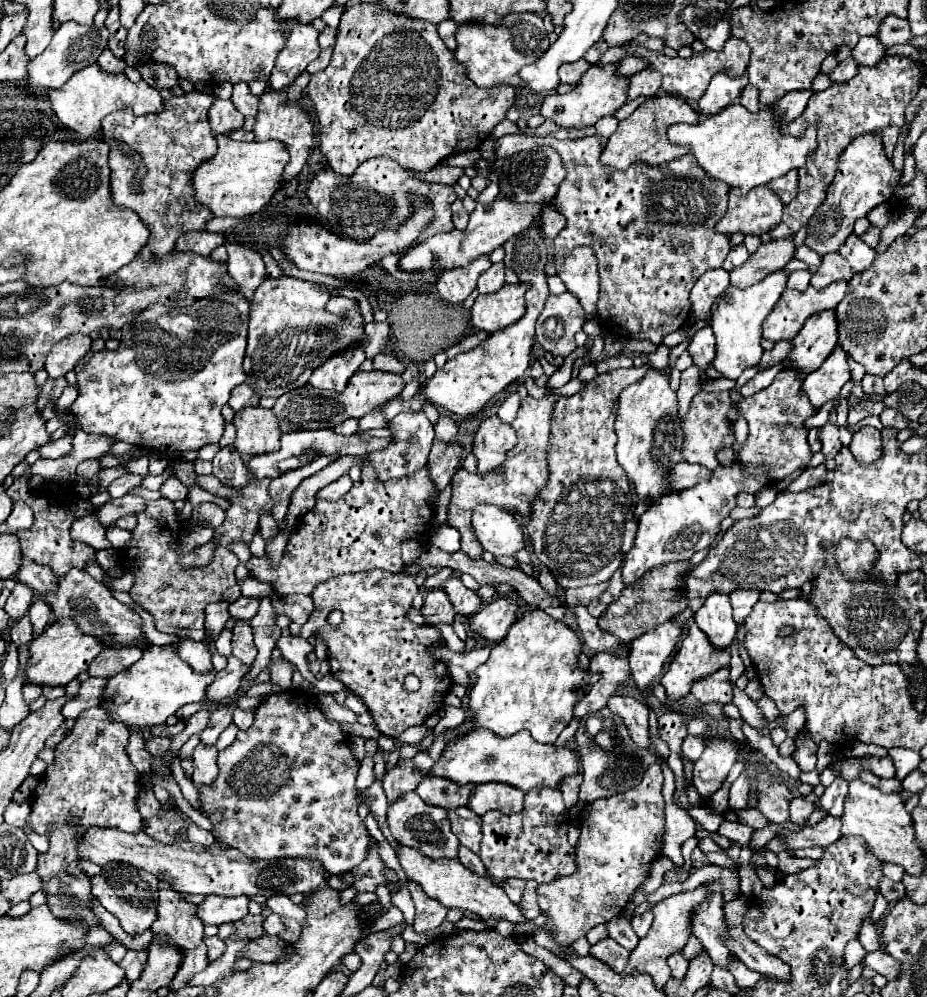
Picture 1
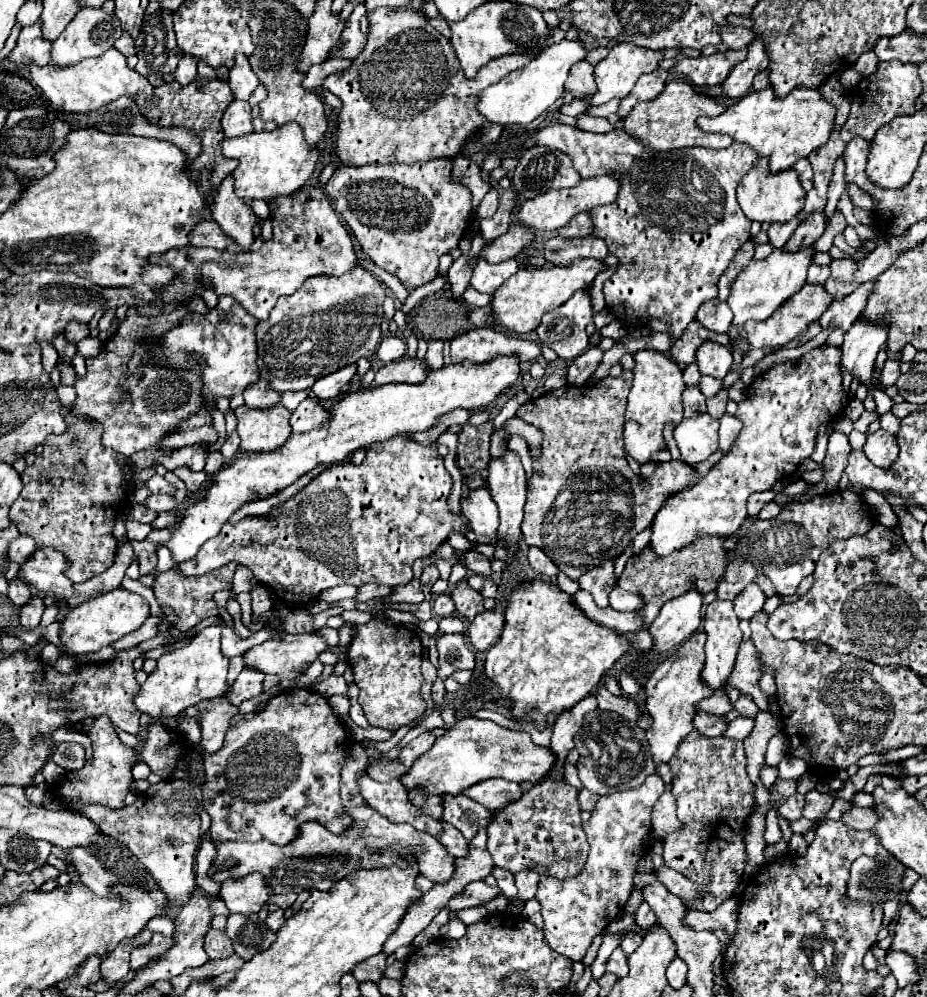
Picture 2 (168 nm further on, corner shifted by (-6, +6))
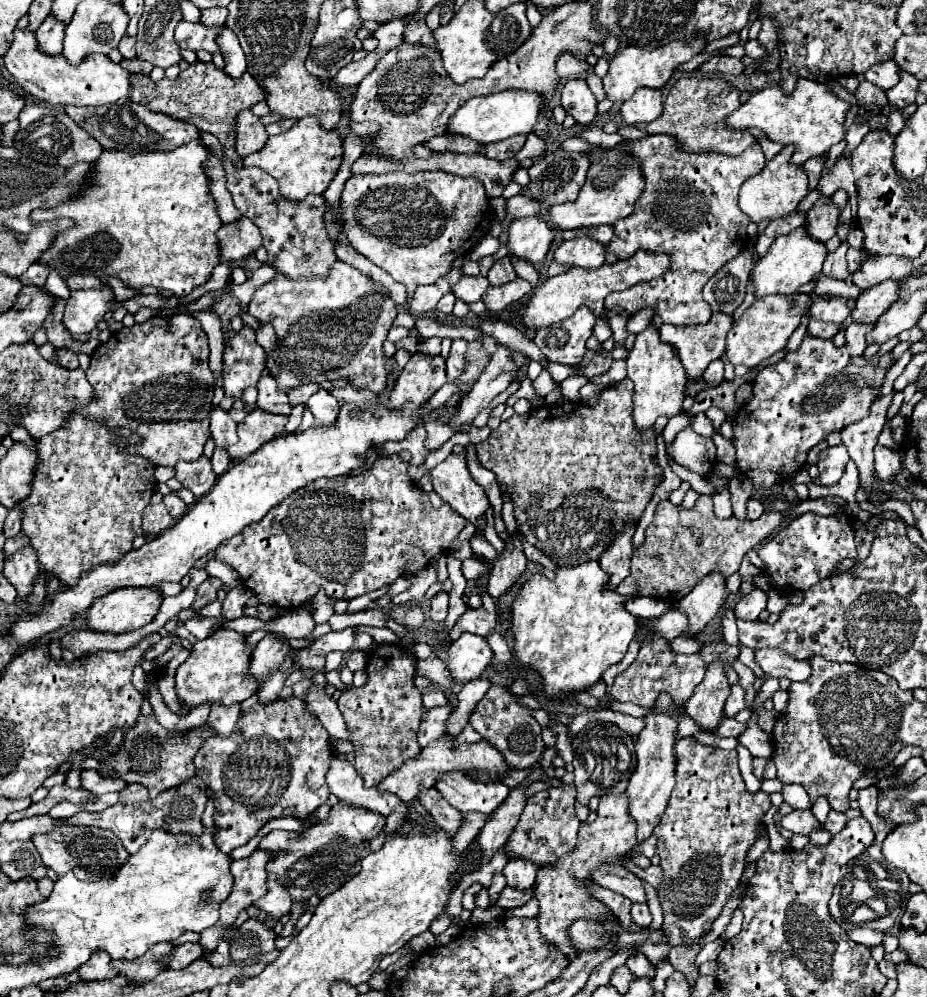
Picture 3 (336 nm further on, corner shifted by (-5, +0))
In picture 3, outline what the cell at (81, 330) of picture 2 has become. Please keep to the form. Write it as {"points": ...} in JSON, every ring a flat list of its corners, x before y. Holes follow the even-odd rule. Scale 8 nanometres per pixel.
{"points":[[73,290,65,306,63,324,75,336,89,334,107,312,105,304,111,298,111,290]]}

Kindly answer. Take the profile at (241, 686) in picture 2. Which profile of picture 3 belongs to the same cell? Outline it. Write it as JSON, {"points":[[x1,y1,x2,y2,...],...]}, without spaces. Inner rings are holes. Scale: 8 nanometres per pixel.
{"points":[[267,634,255,648,253,656,251,656,251,666,249,666,249,674,259,682,265,684,283,664,285,656,289,654,291,646,287,642,281,642,277,638,273,638,271,634]]}

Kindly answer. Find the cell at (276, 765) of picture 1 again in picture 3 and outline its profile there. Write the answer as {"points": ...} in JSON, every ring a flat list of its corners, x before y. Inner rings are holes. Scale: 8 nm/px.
{"points":[[301,698,275,700,271,704,257,702,247,714,239,718,239,724,231,736,207,738,195,756,195,766,197,776,201,776,201,780,207,784,207,794,215,804,215,846,229,854,237,846,243,846,253,836,257,836,259,830,273,818,307,818,309,812,317,810,329,798,325,774,329,770,331,756,333,750,327,730,319,718,307,710,307,704]]}

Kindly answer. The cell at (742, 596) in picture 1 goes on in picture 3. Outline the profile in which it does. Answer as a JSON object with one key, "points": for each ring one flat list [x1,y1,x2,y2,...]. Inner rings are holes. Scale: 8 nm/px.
{"points":[[753,590,751,594,743,596,737,606,735,606,735,614,739,620,757,620,759,614,765,610,767,606,767,594,763,590]]}

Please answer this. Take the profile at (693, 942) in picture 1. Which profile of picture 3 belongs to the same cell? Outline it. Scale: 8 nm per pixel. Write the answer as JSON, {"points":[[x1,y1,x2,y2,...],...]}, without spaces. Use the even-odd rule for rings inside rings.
{"points":[[619,866,619,868,599,868,599,872,595,872,595,882,603,888,609,888,613,892,627,896,633,902,641,902,641,904,647,902,641,880,635,874,631,874,629,870,625,870,623,866]]}

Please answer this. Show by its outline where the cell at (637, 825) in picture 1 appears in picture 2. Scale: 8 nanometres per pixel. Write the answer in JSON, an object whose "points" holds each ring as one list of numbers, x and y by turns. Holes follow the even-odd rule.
{"points":[[650,774,646,778,646,782,640,784,638,788,602,796,598,800,596,808,592,810,592,818,588,822,584,822,584,832,586,832,588,844,590,844,590,854,588,854,588,862,586,862,584,870,578,876,566,878,566,880,540,878,538,890,536,890,536,900,540,902,540,908,542,908,540,912,544,918,544,940,552,950,570,958,572,962,582,962,594,936,600,934,604,930,604,926,608,926,608,922,612,922,612,918,616,918,616,914,620,914,624,910,624,904,634,890,632,878,636,874,638,860,642,858,642,854,648,852,648,848,644,846,644,838,652,828,652,824,650,824,652,806,660,798,662,792,664,792,662,778,658,774]]}

